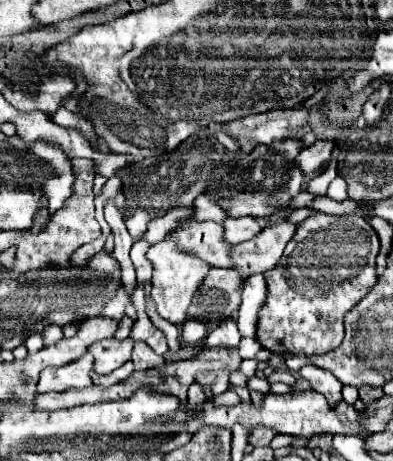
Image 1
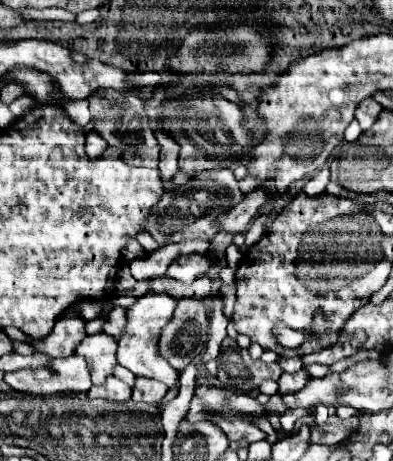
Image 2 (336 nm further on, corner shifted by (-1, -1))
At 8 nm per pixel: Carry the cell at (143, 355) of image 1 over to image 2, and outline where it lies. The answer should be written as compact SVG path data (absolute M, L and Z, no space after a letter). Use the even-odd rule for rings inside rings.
M135 376L135 386L133 386L133 400L135 402L149 402L149 404L159 404L161 398L167 394L167 386L155 378L145 378L145 376Z

